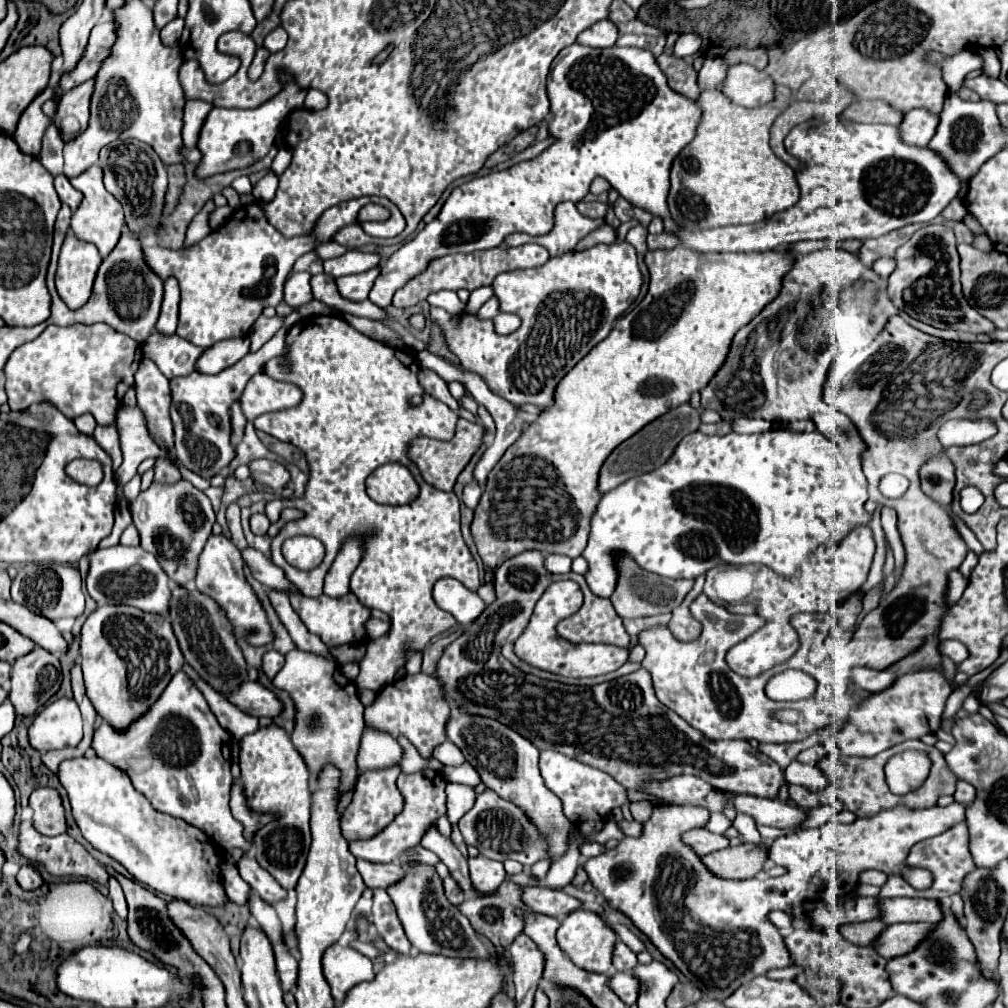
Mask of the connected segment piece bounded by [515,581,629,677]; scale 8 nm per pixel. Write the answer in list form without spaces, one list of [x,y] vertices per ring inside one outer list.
[[[557,581],[551,587],[547,587],[543,597],[535,605],[529,625],[525,627],[523,635],[515,641],[515,655],[521,661],[525,661],[537,669],[543,669],[543,671],[549,671],[555,675],[563,675],[563,677],[597,677],[597,675],[605,675],[605,673],[619,669],[627,661],[627,655],[629,655],[627,649],[619,649],[613,645],[601,645],[601,643],[573,645],[557,635],[557,631],[555,631],[557,623],[561,619],[573,615],[575,611],[579,611],[581,605],[583,605],[583,593],[575,581]]]

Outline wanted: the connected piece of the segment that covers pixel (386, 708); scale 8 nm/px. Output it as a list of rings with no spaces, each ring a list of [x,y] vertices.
[[[417,673],[413,677],[407,675],[403,679],[393,681],[391,685],[383,687],[377,693],[377,697],[371,705],[365,707],[365,725],[369,725],[371,729],[377,729],[381,733],[389,733],[395,739],[407,737],[415,745],[419,755],[425,759],[431,759],[433,749],[447,741],[445,727],[447,727],[449,717],[451,717],[451,709],[449,709],[447,701],[443,699],[437,677],[425,675],[425,673]]]

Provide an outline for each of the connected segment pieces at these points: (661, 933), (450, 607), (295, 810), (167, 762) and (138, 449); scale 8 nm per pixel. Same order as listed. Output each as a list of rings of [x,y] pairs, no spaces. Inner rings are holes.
[[[953,801],[951,805],[947,805],[947,807],[939,807],[939,805],[935,805],[935,807],[929,807],[929,809],[919,809],[919,811],[911,811],[911,809],[907,809],[907,807],[895,807],[895,809],[889,809],[889,811],[883,811],[883,813],[879,813],[879,815],[875,815],[875,817],[867,817],[867,819],[855,819],[851,825],[843,825],[843,823],[839,823],[839,821],[829,821],[829,823],[825,823],[823,827],[817,827],[817,829],[805,829],[805,831],[795,831],[795,833],[787,833],[787,835],[783,835],[783,837],[777,837],[773,843],[771,843],[771,847],[769,847],[769,859],[771,861],[775,861],[775,865],[783,865],[785,869],[787,869],[787,873],[785,875],[781,875],[781,877],[763,877],[763,875],[757,875],[757,877],[753,877],[753,879],[745,879],[745,881],[721,881],[719,877],[711,877],[711,873],[707,873],[707,869],[703,869],[703,863],[701,863],[701,859],[695,855],[695,853],[691,853],[691,849],[687,849],[687,845],[683,845],[683,841],[681,841],[681,835],[687,831],[687,829],[693,829],[693,827],[703,827],[705,825],[705,821],[709,819],[709,813],[707,813],[707,809],[691,809],[691,807],[677,807],[677,805],[661,805],[661,807],[655,807],[653,809],[653,815],[649,817],[649,821],[643,825],[643,835],[639,837],[639,839],[633,839],[633,837],[627,837],[627,839],[623,839],[615,849],[609,849],[609,851],[605,851],[603,855],[599,855],[599,857],[591,857],[591,859],[587,859],[585,863],[583,863],[583,869],[585,869],[585,873],[587,873],[587,877],[589,877],[589,883],[603,895],[603,899],[609,903],[609,907],[613,907],[613,909],[617,909],[617,911],[621,911],[625,917],[629,917],[631,921],[633,921],[633,925],[641,931],[641,933],[645,933],[647,937],[649,937],[649,941],[661,951],[661,955],[663,957],[667,957],[687,979],[691,979],[691,983],[695,983],[701,991],[703,991],[703,997],[707,997],[707,999],[715,999],[715,1001],[725,1001],[733,991],[737,991],[743,983],[747,983],[747,981],[751,981],[753,977],[757,977],[757,975],[765,975],[769,969],[777,969],[777,967],[789,967],[791,965],[791,959],[789,959],[789,953],[787,953],[787,947],[783,945],[783,937],[779,935],[779,931],[775,929],[775,925],[771,925],[769,921],[767,921],[767,913],[769,911],[773,911],[773,909],[781,909],[781,911],[787,911],[789,915],[799,915],[799,911],[795,911],[793,909],[793,903],[803,903],[803,901],[815,901],[815,899],[821,899],[821,897],[825,897],[827,893],[829,893],[829,883],[833,881],[833,875],[835,877],[839,877],[839,895],[841,895],[841,891],[843,891],[843,883],[845,883],[845,891],[843,891],[843,895],[849,895],[849,893],[853,893],[855,889],[857,889],[857,885],[859,885],[859,873],[861,871],[865,871],[865,869],[877,869],[877,871],[883,871],[883,873],[903,873],[903,877],[915,887],[915,889],[927,889],[929,885],[931,885],[931,873],[925,873],[925,869],[907,869],[905,867],[905,859],[907,859],[907,853],[909,853],[909,849],[917,843],[917,841],[923,841],[923,839],[927,839],[927,837],[935,837],[935,835],[939,835],[939,833],[943,833],[943,831],[947,831],[949,827],[953,827],[955,823],[959,823],[959,821],[965,821],[965,809],[967,809],[967,805],[965,803],[957,803],[957,801]]]
[[[443,577],[433,587],[433,599],[443,611],[451,611],[453,617],[467,625],[471,623],[483,609],[485,603],[478,596],[451,577]]]
[[[261,727],[253,735],[241,739],[241,785],[247,797],[247,807],[253,813],[277,815],[271,823],[263,825],[253,835],[255,859],[267,869],[283,889],[295,889],[299,875],[303,873],[307,853],[311,847],[309,815],[311,815],[311,791],[309,791],[309,773],[303,757],[291,745],[289,735],[277,727]]]
[[[183,671],[173,675],[159,699],[141,717],[131,721],[129,727],[115,729],[107,721],[103,721],[101,727],[95,731],[93,749],[99,757],[127,769],[135,789],[139,789],[139,793],[143,793],[155,805],[155,809],[173,817],[181,817],[187,823],[203,829],[223,849],[241,849],[243,855],[249,855],[251,841],[243,835],[243,825],[239,825],[239,821],[233,819],[229,809],[229,789],[233,781],[231,735],[217,723],[217,717],[213,715],[203,693],[193,685],[193,681]]]
[[[119,407],[119,417],[117,417],[117,431],[119,431],[119,443],[121,443],[121,453],[123,453],[123,463],[115,471],[115,479],[119,485],[125,485],[135,473],[137,465],[143,459],[159,459],[167,457],[165,451],[153,445],[147,427],[143,425],[143,413],[139,413],[137,407]]]

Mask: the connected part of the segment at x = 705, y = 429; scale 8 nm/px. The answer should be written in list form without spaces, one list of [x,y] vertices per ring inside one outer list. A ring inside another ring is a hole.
[[[727,411],[719,423],[702,423],[699,431],[689,433],[679,441],[667,463],[601,495],[591,517],[589,543],[583,551],[583,557],[589,563],[585,581],[595,595],[611,597],[615,589],[617,573],[609,557],[609,551],[613,549],[625,549],[637,557],[637,563],[643,569],[673,579],[695,579],[719,563],[761,563],[779,575],[791,577],[799,563],[819,545],[827,545],[829,541],[839,543],[853,525],[869,523],[871,515],[863,509],[867,501],[867,481],[863,479],[860,456],[863,451],[859,447],[831,445],[819,431],[799,433],[771,429],[759,435],[739,435],[731,433],[732,420]],[[833,495],[837,495],[837,511],[831,507]]]

